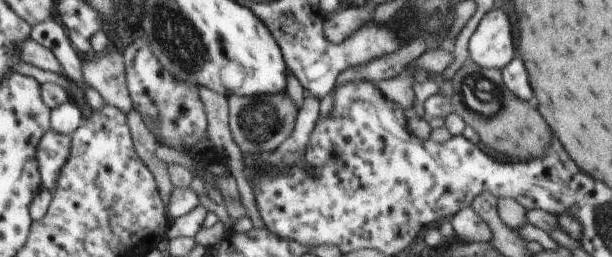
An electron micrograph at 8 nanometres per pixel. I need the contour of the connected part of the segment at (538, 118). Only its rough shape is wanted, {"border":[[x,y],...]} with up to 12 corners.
{"border":[[468,60],[453,111],[502,159],[544,155],[550,127],[501,70]]}

